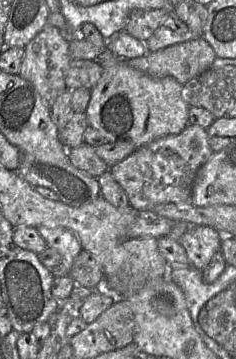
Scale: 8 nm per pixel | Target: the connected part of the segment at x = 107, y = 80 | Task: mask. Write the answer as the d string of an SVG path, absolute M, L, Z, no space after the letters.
M91 23L82 24L78 34L95 45L104 47L103 52L98 56L99 64L104 71L96 85L91 88L91 99L85 113L89 126L101 132L109 143L132 142L140 148L158 138L179 133L189 125L188 111L190 106L182 97L183 84L172 76L153 77L129 66L124 58L116 56L109 50L108 41Z

